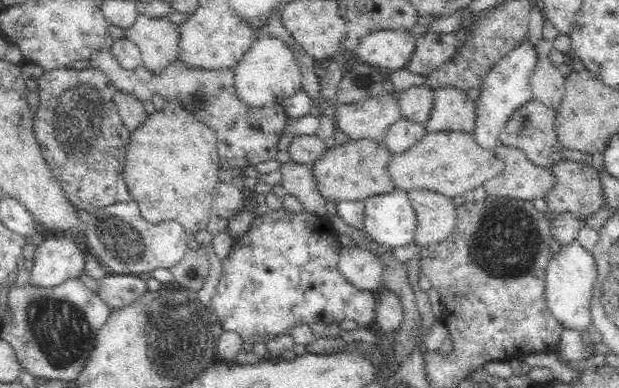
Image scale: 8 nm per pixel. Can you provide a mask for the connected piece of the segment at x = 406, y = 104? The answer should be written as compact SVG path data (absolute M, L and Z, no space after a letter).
M411 85L400 90L397 100L402 118L425 124L430 119L430 113L434 107L434 92L432 91L433 88L428 85Z

